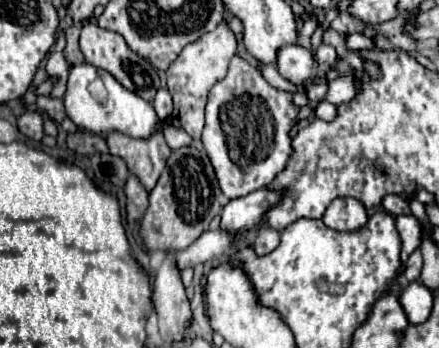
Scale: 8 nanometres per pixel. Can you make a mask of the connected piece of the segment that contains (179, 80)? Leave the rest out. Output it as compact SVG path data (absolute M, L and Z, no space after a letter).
M221 22L213 32L203 34L203 38L187 44L179 58L167 70L167 90L173 96L173 114L169 122L183 128L193 140L201 138L205 124L205 102L211 86L225 78L229 60L235 56L237 40L235 34L227 28L227 22Z

